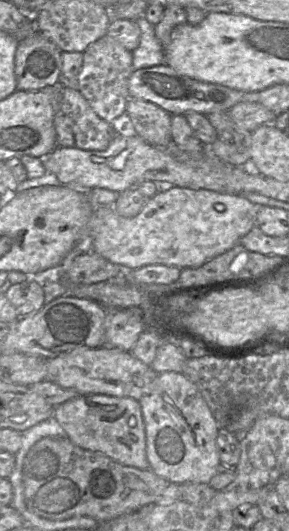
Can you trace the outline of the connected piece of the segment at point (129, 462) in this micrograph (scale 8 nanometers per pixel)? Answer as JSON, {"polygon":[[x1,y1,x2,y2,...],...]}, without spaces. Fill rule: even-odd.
{"polygon":[[103,394,78,395,56,406,53,416,78,447,102,453,125,466,149,469,145,425,137,400]]}

